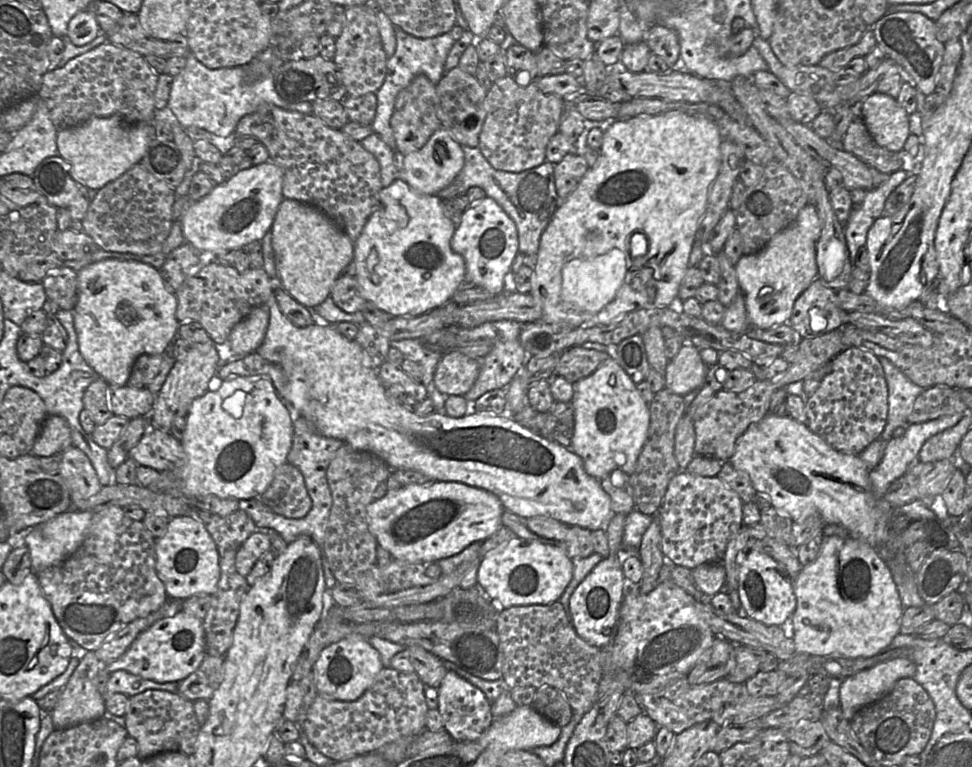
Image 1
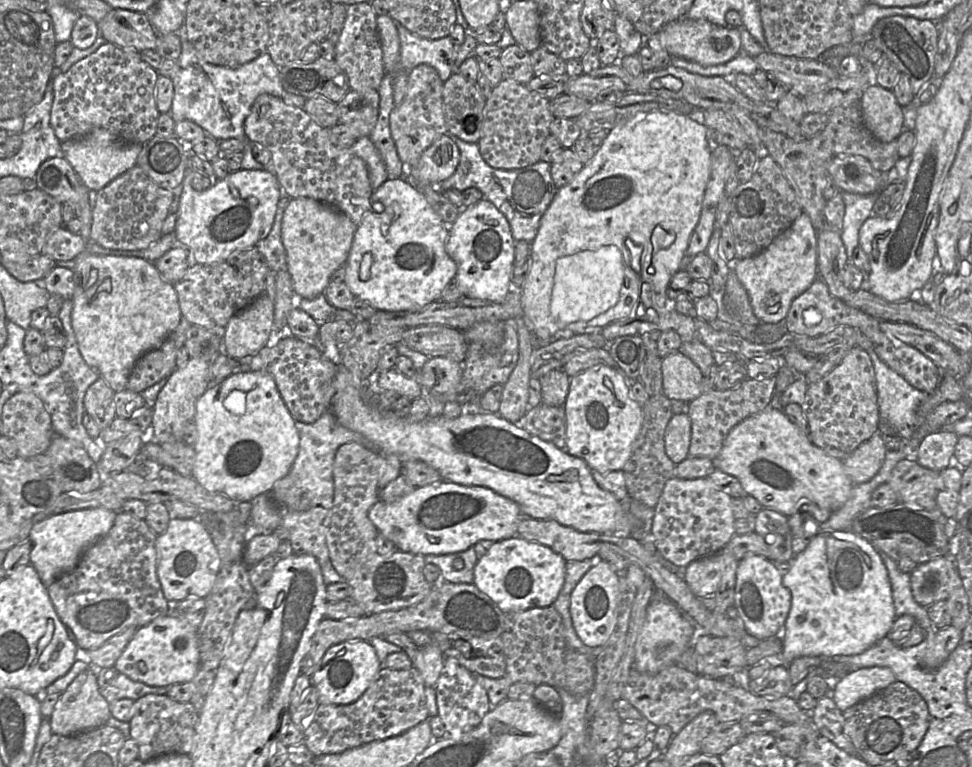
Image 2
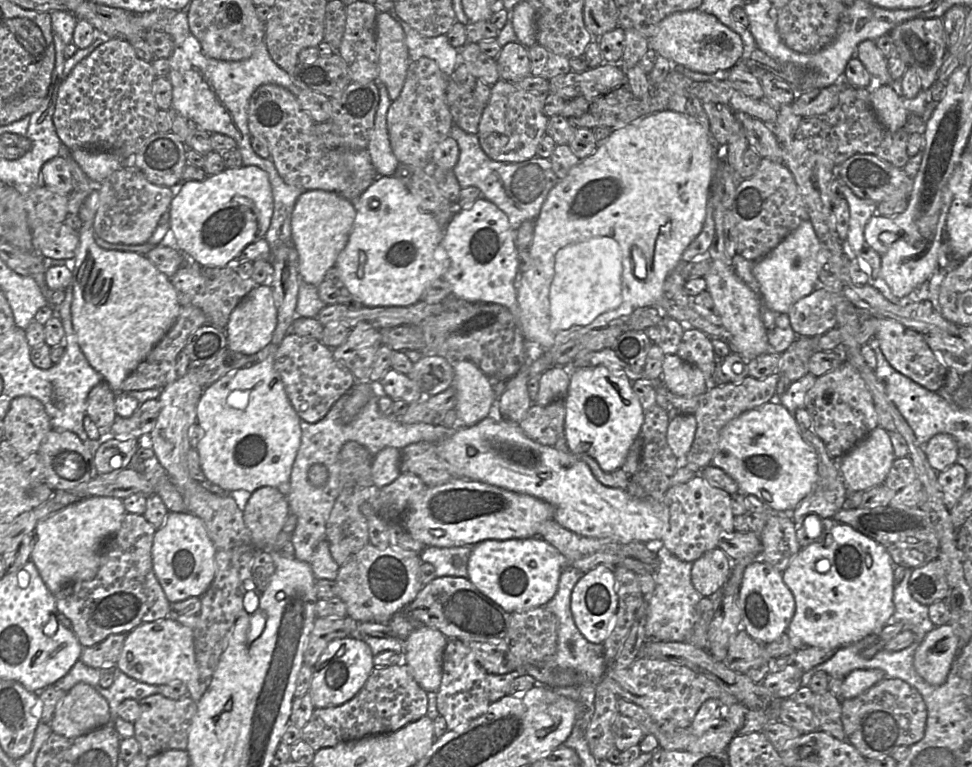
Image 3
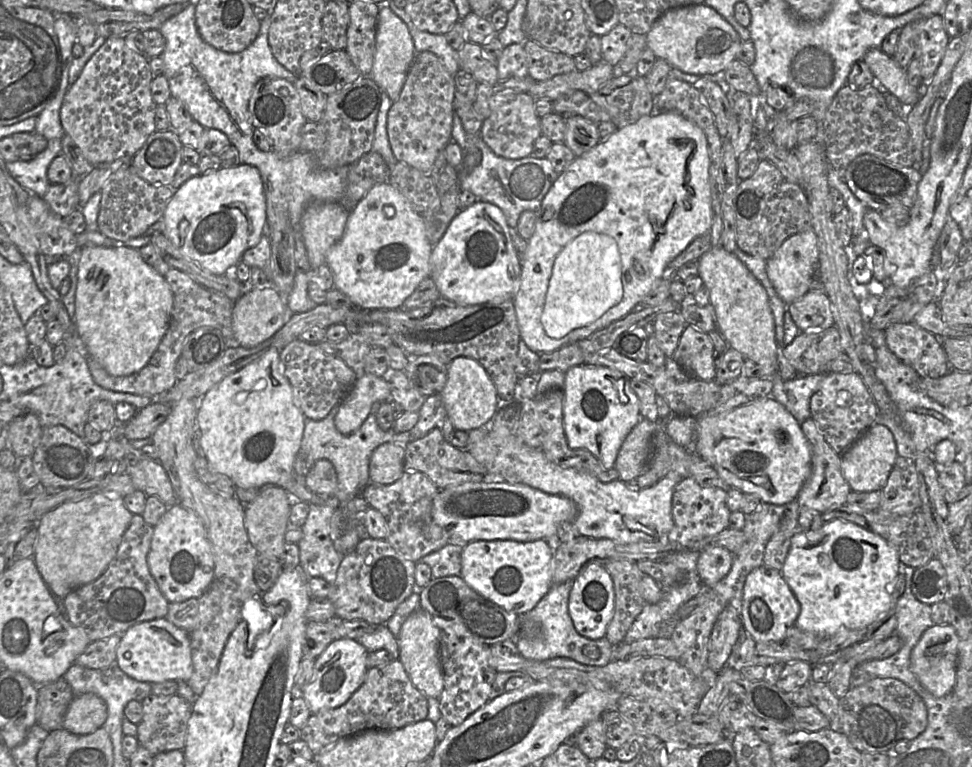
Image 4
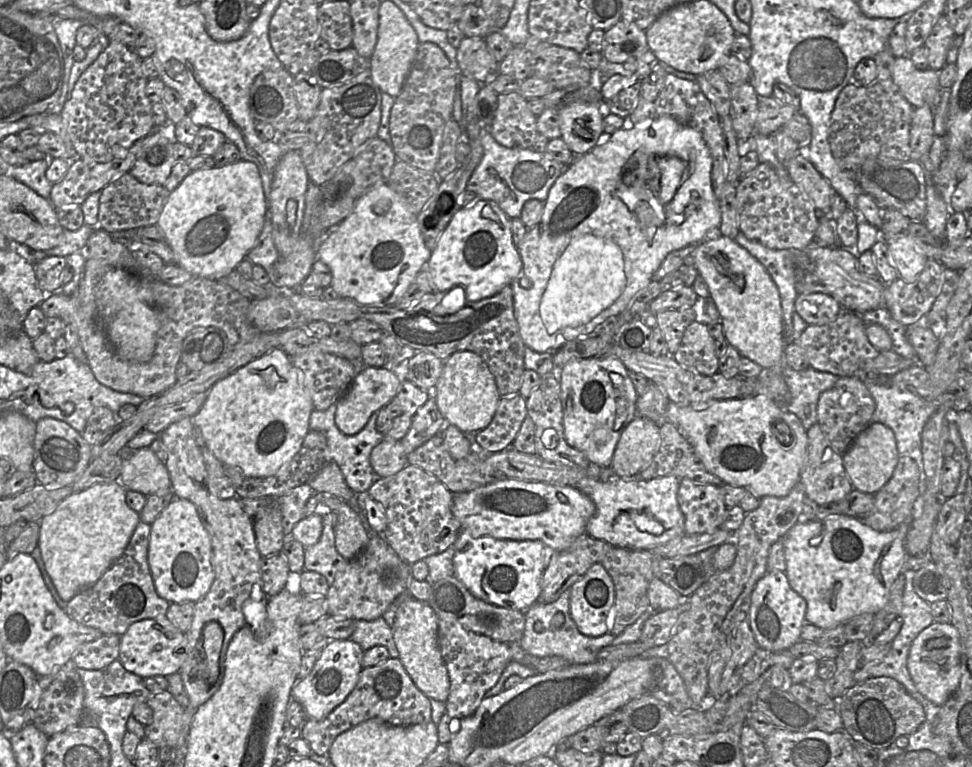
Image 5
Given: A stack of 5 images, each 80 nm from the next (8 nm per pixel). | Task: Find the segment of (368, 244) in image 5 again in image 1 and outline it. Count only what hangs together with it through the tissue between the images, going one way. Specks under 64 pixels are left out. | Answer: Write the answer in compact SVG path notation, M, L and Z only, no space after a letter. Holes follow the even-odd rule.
M395 179L378 193L378 205L354 242L353 261L360 293L366 301L392 317L414 317L441 307L451 300L458 286L466 280L464 258L451 247L456 225L445 216L441 199L412 189L403 179Z

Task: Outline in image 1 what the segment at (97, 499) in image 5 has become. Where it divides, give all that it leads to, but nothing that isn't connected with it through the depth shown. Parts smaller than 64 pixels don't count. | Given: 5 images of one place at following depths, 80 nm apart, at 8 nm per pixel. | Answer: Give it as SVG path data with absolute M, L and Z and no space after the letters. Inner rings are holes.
M71 508L52 519L39 523L26 531L25 545L29 548L32 571L39 571L63 562L72 555L84 541L92 520L92 511Z

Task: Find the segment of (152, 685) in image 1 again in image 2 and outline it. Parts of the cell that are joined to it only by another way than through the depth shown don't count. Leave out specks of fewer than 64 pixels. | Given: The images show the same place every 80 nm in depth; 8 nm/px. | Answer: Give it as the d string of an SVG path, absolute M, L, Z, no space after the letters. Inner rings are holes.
M118 673L111 685L100 689L101 695L109 704L122 698L137 700L147 694L166 694L166 686L149 686L145 683L131 680L123 673Z

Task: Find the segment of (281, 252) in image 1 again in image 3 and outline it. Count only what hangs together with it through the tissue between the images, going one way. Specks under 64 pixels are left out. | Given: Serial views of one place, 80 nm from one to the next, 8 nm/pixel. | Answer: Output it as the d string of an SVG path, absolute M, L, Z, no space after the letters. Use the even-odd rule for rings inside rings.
M309 190L297 198L291 217L291 237L298 254L298 271L301 280L314 286L324 280L326 272L335 266L339 253L348 242L355 215L351 201L333 192Z

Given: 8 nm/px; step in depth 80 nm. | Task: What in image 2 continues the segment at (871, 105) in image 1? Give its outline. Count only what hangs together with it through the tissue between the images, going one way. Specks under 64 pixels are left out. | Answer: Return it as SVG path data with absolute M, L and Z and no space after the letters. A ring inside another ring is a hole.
M878 84L869 86L863 93L860 107L866 126L880 141L896 140L905 130L903 107L893 90Z

